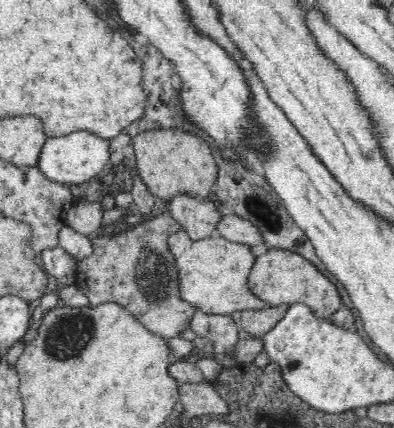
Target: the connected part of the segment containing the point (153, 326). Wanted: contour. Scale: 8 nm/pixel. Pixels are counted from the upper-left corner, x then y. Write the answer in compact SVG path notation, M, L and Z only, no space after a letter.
M169 212L151 217L151 221L145 225L145 233L153 233L153 227L157 229L155 235L111 235L102 232L92 236L93 253L78 263L75 286L87 297L92 307L105 304L121 305L121 308L147 331L165 339L180 338L183 332L190 329L190 322L197 311L193 305L181 300L178 277L174 269L175 261L166 249L169 236L182 227Z

